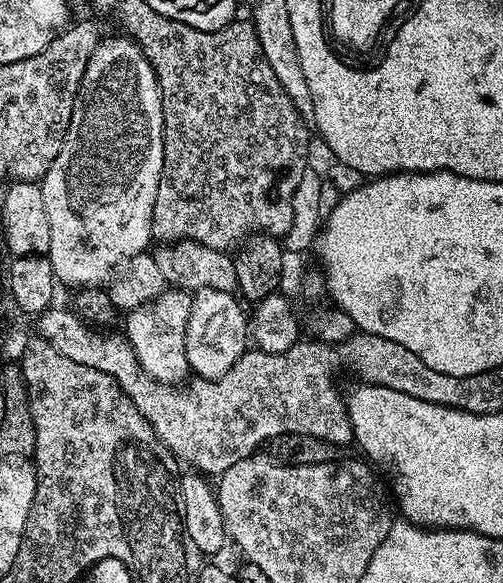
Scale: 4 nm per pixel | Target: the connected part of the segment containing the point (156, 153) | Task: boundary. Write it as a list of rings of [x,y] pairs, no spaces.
[[[127,34],[119,35],[105,35],[94,54],[90,54],[62,150],[58,150],[58,158],[39,181],[50,222],[50,250],[46,255],[57,281],[61,285],[73,284],[76,290],[107,285],[121,265],[153,243],[152,211],[164,161],[162,90],[152,63],[139,44]]]

